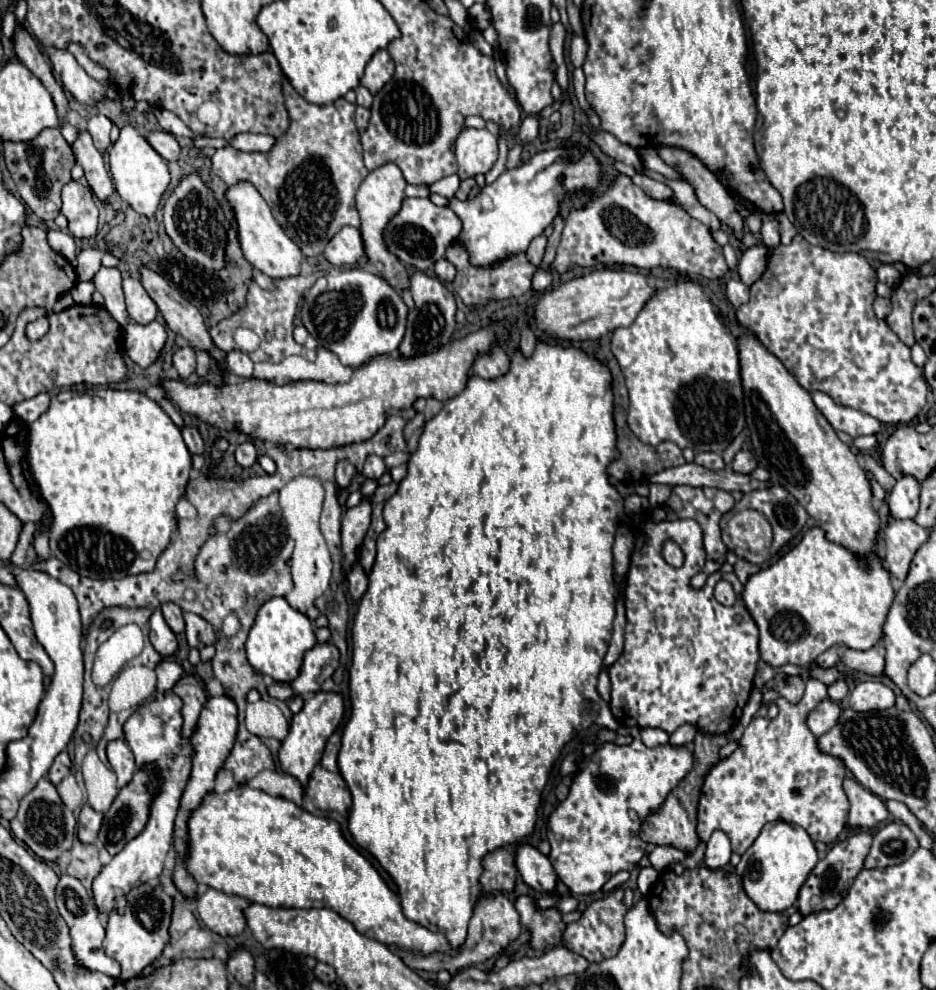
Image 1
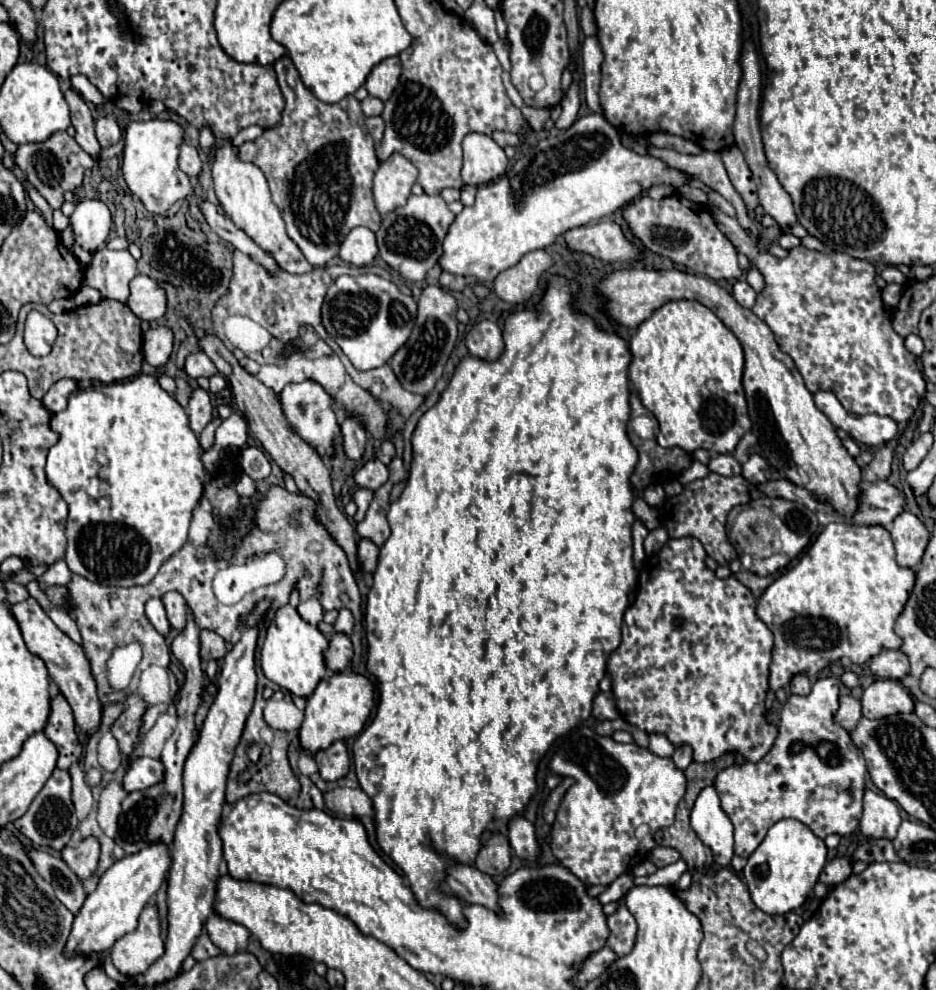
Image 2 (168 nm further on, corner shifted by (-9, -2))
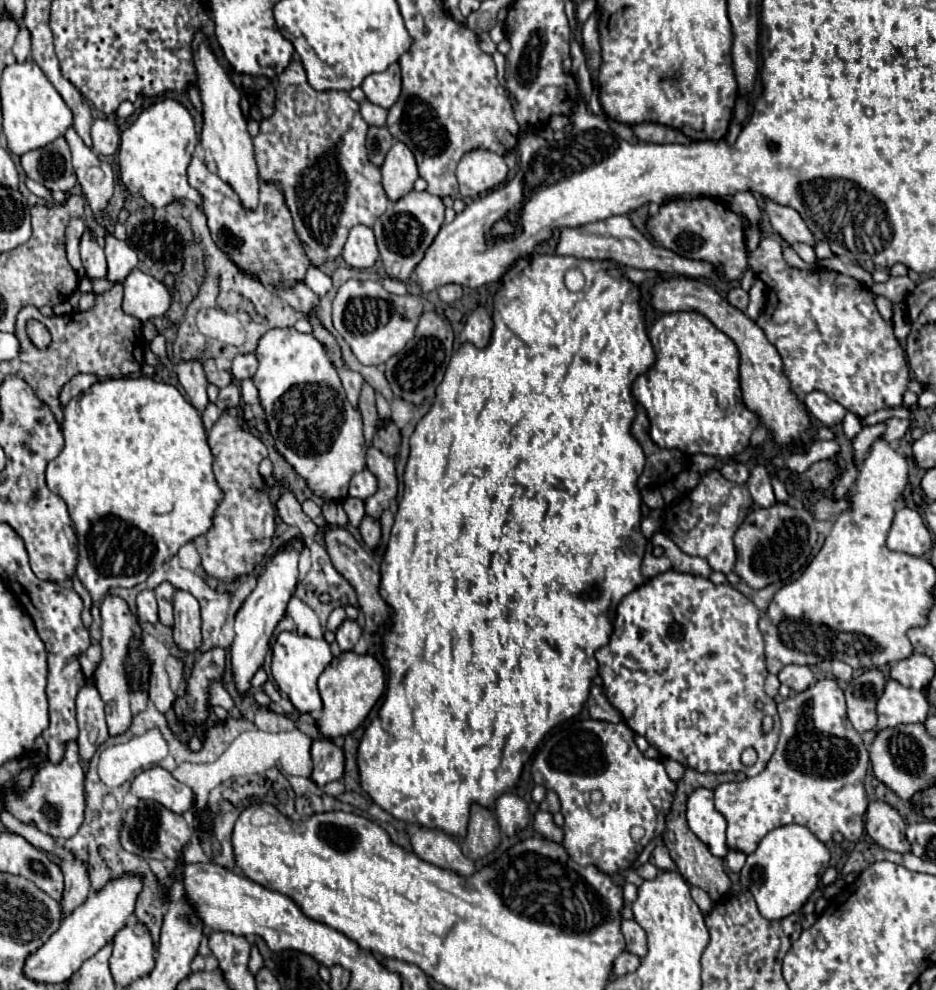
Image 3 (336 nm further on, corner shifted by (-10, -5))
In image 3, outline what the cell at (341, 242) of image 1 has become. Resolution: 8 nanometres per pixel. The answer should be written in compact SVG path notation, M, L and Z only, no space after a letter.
M354 225L344 245L342 257L354 269L372 267L378 259L378 249L376 249L376 239L372 229L366 225Z

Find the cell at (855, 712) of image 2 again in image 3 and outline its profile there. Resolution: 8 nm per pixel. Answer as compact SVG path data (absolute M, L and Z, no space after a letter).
M868 669L862 675L854 677L846 689L846 705L848 705L848 719L852 721L858 733L870 731L876 727L876 701L882 695L886 685L886 677L880 669Z

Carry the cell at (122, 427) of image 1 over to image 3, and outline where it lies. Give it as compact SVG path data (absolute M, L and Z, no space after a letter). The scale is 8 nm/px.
M122 377L122 379L106 379L100 383L94 383L88 391L82 391L80 395L70 399L70 403L64 407L64 425L62 427L64 427L66 445L64 445L62 453L48 463L46 483L48 483L50 491L54 491L56 495L60 495L66 501L70 517L76 525L78 549L80 549L80 563L78 563L76 575L82 581L82 585L88 589L88 593L92 595L90 613L92 613L94 621L88 631L90 631L92 639L100 641L100 601L104 599L104 595L112 587L134 587L134 585L146 581L146 577L154 571L156 565L174 557L184 543L194 541L198 535L204 535L212 527L214 511L216 511L218 503L222 501L222 489L218 487L214 473L212 473L214 455L212 455L208 439L206 439L202 417L198 423L198 411L182 397L182 393L174 385L168 385L162 381L158 383L158 381L152 381L150 377Z

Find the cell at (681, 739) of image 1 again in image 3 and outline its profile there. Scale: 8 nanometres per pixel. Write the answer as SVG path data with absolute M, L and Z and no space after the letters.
M664 759L662 765L666 767L666 773L668 773L668 777L670 777L672 781L680 781L680 779L684 777L684 767L682 767L680 763L676 763L676 761L672 761L672 759Z

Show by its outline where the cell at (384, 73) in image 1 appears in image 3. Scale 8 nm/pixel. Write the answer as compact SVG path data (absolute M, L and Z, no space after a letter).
M398 63L390 65L382 73L372 73L362 81L362 91L366 93L366 99L384 109L390 109L398 101L400 87L402 83L400 83Z

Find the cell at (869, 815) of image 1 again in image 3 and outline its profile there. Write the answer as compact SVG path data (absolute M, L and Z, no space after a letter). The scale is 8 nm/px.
M876 801L868 805L866 831L882 847L894 853L910 853L910 843L906 841L906 823L890 805Z

